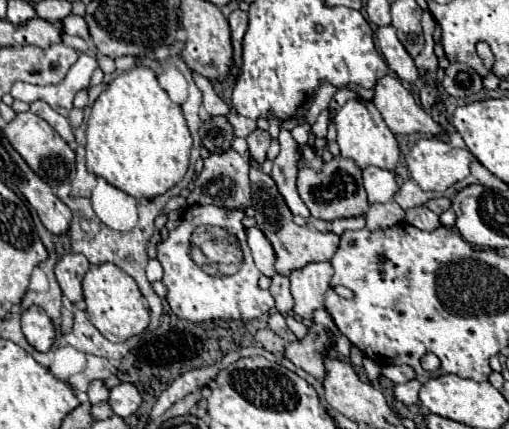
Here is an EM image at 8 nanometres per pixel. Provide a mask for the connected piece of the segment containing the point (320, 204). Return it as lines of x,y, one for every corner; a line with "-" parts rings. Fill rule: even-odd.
301,145
301,161
299,161
299,177
297,177
297,189
303,199
303,203
309,207
311,215
323,221
335,221
335,219
347,219
347,217
361,217
369,209
367,193
363,189
361,181
361,169
351,161
343,157
333,157
333,161
323,163
319,171
309,167
309,153
315,153
313,147

